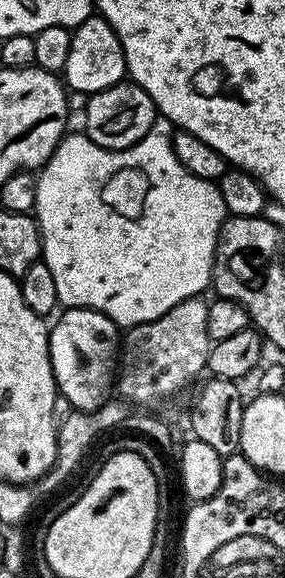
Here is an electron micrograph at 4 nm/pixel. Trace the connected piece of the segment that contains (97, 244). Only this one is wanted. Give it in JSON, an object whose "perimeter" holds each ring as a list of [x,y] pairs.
{"perimeter":[[[157,117],[156,123],[130,148],[125,150],[107,150],[94,140],[90,140],[83,132],[65,133],[54,152],[43,166],[39,167],[36,179],[36,204],[34,217],[37,226],[40,228],[40,245],[42,247],[42,261],[50,273],[54,276],[54,283],[57,289],[57,300],[61,307],[76,307],[78,309],[96,309],[104,313],[110,320],[116,322],[120,328],[131,328],[138,324],[146,324],[150,320],[158,320],[174,304],[182,304],[182,300],[203,295],[209,289],[212,281],[212,265],[216,259],[216,241],[220,235],[220,229],[226,217],[226,211],[222,204],[220,187],[215,182],[207,182],[182,168],[174,156],[172,147],[172,133],[174,127],[169,118]]]}

